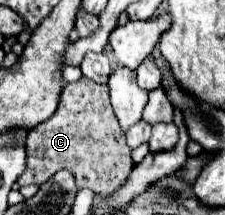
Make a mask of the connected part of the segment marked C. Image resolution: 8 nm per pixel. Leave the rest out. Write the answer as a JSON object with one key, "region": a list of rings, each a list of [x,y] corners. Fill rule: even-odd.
{"region":[[[86,77],[68,83],[62,89],[56,113],[28,133],[26,161],[28,167],[18,179],[20,185],[42,185],[56,171],[68,169],[74,173],[78,189],[92,189],[102,199],[110,199],[114,191],[126,183],[136,163],[132,161],[132,149],[110,107],[108,85],[98,85]]]}

